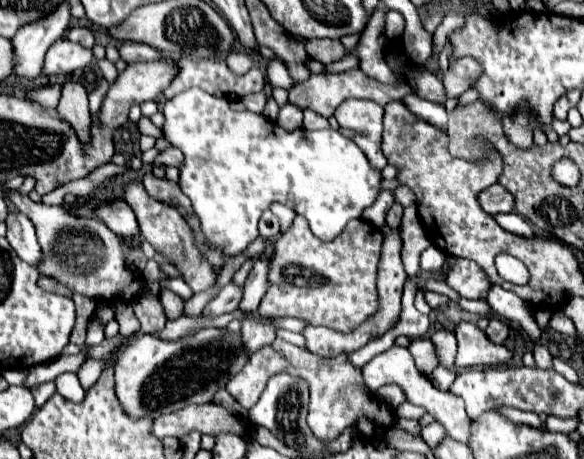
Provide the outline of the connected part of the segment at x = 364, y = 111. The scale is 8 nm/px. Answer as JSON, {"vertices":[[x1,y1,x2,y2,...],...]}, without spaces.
{"vertices":[[345,100,335,108,333,116,339,126,355,130,353,142,367,154,377,170,383,170,387,166,387,158,381,152,383,108,371,100]]}

